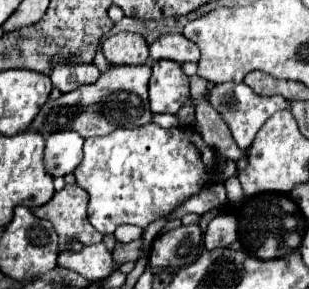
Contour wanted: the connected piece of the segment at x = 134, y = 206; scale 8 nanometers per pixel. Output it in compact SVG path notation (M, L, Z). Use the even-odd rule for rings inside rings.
M155 123L137 129L115 129L105 137L85 139L85 157L73 171L77 185L89 193L89 223L103 235L113 233L119 225L137 225L145 229L151 221L169 215L177 205L193 197L211 179L215 151L201 139L193 127L163 129Z

